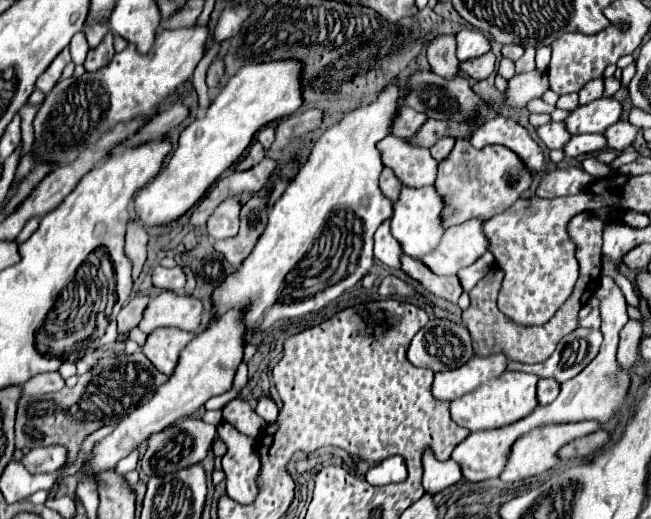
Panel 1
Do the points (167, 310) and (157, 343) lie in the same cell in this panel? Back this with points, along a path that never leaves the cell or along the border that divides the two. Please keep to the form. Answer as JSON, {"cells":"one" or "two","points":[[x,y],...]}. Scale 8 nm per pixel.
{"cells":"two","points":[[148,336],[151,336],[157,329],[160,328],[177,328],[194,334]]}

